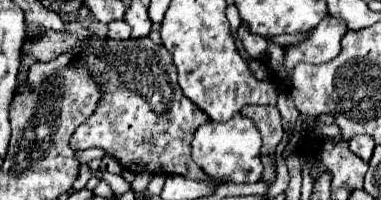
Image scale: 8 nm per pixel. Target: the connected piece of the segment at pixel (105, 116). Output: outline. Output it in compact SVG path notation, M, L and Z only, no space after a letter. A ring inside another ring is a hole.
M67 23L67 33L47 31L33 43L27 41L23 49L35 55L39 61L53 61L59 53L77 45L85 37L91 39L91 47L79 57L87 67L93 69L93 77L101 81L103 99L99 109L75 131L71 137L71 147L75 151L101 147L131 173L183 175L205 181L205 173L191 159L191 137L209 117L181 93L177 69L173 65L171 53L163 45L155 45L149 37L127 41L101 39L83 29L79 23ZM163 167L169 169L163 171Z

